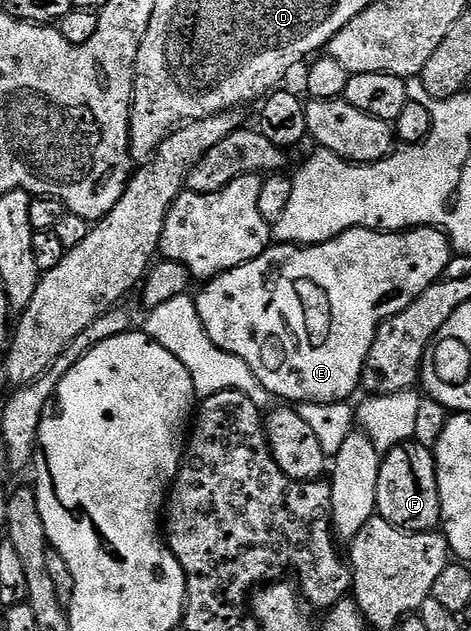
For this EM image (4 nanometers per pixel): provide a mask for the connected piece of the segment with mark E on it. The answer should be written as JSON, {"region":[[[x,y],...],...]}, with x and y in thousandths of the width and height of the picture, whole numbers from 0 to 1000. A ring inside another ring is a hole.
{"region":[[[745,361],[726,372],[682,387],[599,387],[580,385],[548,409],[505,422],[497,428],[476,431],[452,444],[439,445],[425,464],[414,464],[416,490],[425,499],[429,517],[437,523],[442,539],[454,542],[459,552],[486,558],[493,564],[514,567],[522,580],[556,605],[556,612],[577,629],[599,632],[603,637],[641,640],[722,640],[737,635],[766,613],[773,599],[777,567],[786,561],[786,548],[794,548],[794,536],[817,507],[837,498],[862,491],[870,479],[879,479],[915,450],[928,448],[941,439],[947,422],[962,409],[960,387],[951,372],[932,361],[868,361],[864,368],[805,368],[792,361]]]}

